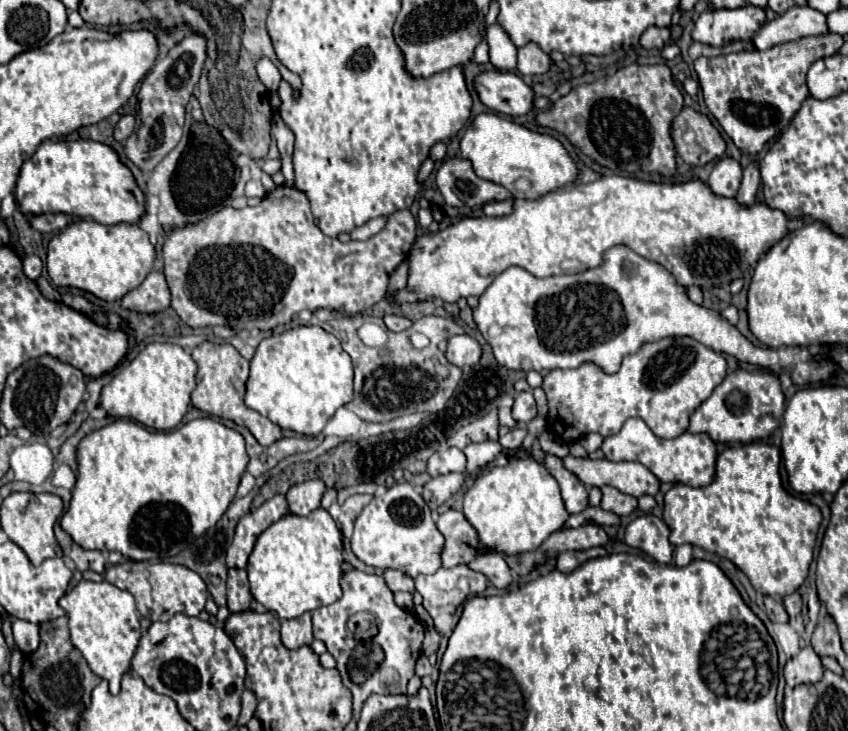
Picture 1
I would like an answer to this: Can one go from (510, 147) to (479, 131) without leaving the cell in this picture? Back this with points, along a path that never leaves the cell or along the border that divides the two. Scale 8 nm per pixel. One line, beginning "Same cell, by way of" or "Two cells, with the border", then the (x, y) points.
Same cell, by way of (497, 139)

